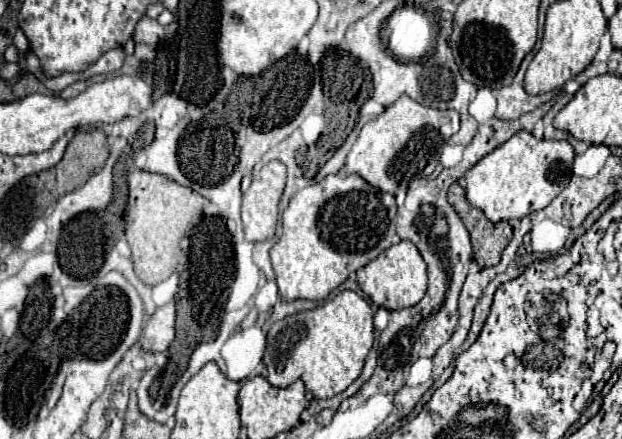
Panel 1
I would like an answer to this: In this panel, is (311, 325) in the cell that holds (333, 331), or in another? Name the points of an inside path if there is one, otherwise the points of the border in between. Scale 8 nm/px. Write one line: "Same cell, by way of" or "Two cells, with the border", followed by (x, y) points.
Same cell, by way of (318, 333)

